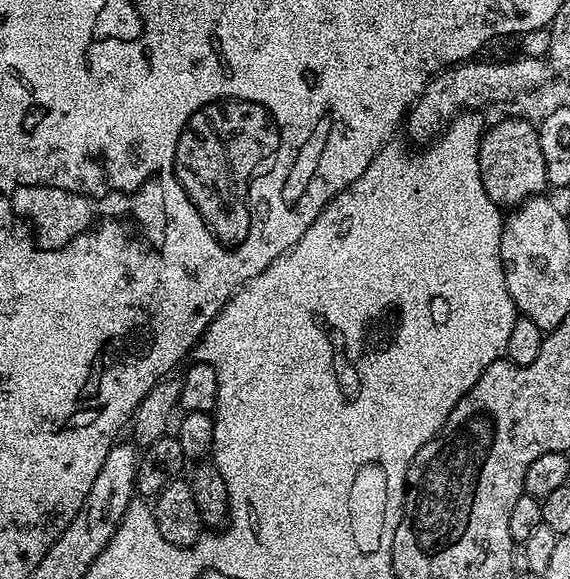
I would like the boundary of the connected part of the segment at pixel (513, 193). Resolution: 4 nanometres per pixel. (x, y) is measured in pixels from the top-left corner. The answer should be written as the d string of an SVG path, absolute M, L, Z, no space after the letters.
M505 116L488 131L479 135L480 175L486 196L501 208L515 208L527 198L535 198L545 193L548 186L546 160L542 160L540 131L524 118Z

